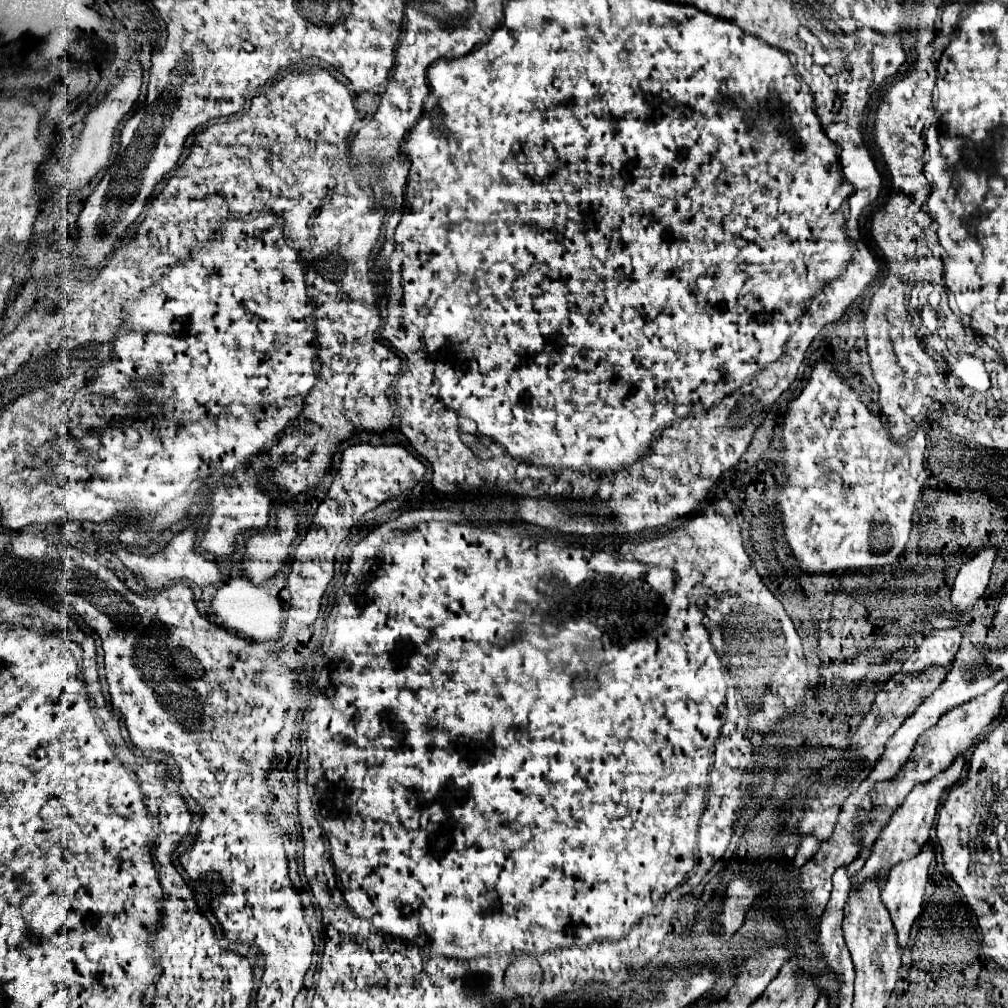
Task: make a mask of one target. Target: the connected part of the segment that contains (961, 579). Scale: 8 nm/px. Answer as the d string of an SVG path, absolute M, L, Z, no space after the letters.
M985 546L959 568L951 588L951 602L955 606L971 606L983 596L995 556L997 556L997 548Z

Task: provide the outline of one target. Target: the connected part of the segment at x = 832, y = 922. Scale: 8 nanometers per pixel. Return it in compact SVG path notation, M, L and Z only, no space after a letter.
M841 866L833 874L833 892L831 892L831 898L827 902L827 908L825 908L825 912L821 916L821 924L819 924L819 944L823 950L823 958L833 972L843 974L841 994L849 994L853 990L855 980L851 954L845 946L843 930L841 930L843 906L847 902L847 890L849 890L847 866Z

